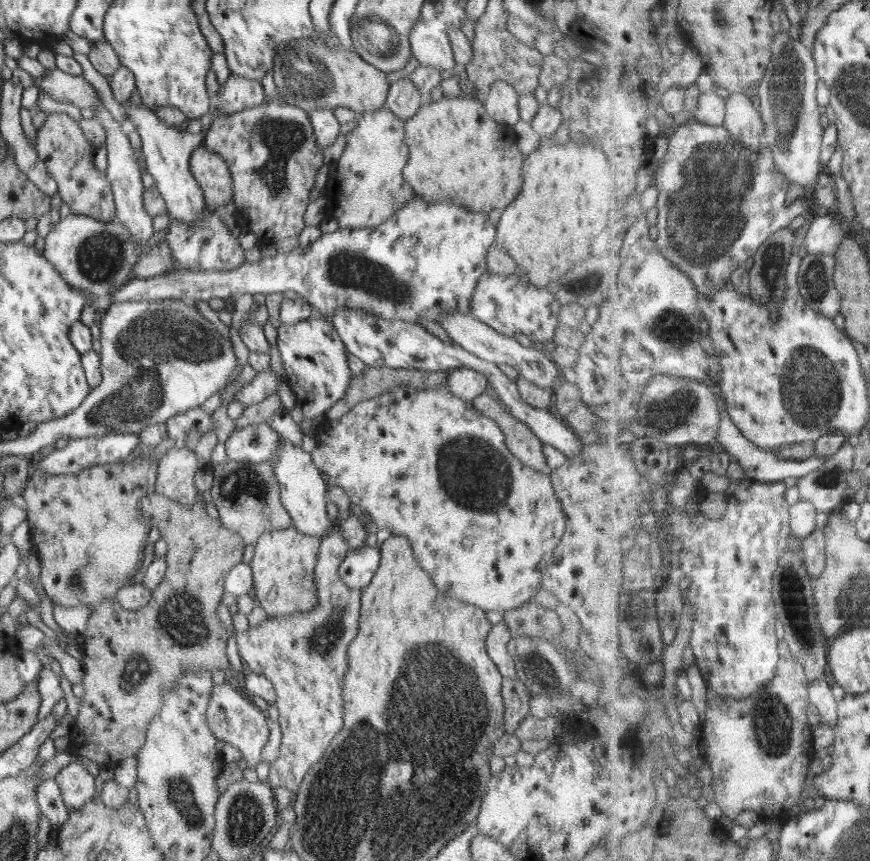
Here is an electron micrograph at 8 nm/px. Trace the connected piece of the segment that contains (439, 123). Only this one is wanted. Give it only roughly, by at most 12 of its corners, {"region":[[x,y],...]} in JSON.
{"region":[[444,96],[405,125],[416,197],[504,210],[526,156],[482,100]]}

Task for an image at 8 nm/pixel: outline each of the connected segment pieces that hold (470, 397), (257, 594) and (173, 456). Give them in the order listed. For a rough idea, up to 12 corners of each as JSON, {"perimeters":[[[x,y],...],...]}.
{"perimeters":[[[447,371],[447,389],[465,402],[490,391],[484,374]],[[290,527],[255,542],[251,595],[268,618],[318,606],[322,539]],[[178,444],[157,462],[155,493],[196,503],[198,458]]]}

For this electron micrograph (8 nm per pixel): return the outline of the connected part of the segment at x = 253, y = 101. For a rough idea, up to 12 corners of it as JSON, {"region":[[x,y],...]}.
{"region":[[230,75],[221,86],[216,115],[265,102],[261,80]]}

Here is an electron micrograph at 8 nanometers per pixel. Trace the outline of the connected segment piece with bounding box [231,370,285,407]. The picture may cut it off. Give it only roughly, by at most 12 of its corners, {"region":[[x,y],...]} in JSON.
{"region":[[260,371],[231,401],[244,407],[276,394],[281,380],[274,371]]}

